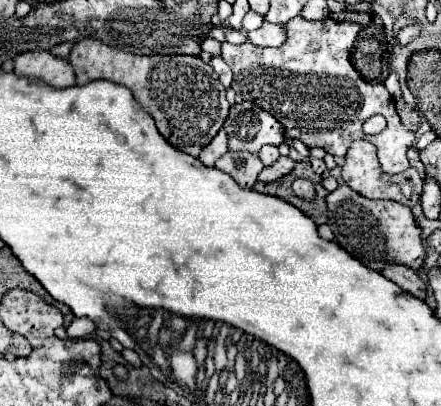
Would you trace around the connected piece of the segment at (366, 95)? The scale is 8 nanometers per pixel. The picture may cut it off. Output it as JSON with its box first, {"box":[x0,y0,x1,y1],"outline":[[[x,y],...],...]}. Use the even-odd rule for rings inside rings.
{"box":[223,16,415,174],"outline":[[[295,16],[291,22],[287,22],[287,42],[279,48],[259,48],[255,44],[241,44],[233,46],[229,42],[223,44],[223,60],[229,64],[233,70],[233,82],[231,88],[249,102],[259,104],[263,110],[271,112],[283,126],[289,138],[303,140],[305,146],[309,148],[323,148],[333,156],[345,156],[349,144],[359,138],[367,138],[379,152],[379,162],[387,174],[399,174],[409,168],[407,162],[407,148],[415,140],[415,132],[407,130],[399,114],[395,110],[393,96],[385,90],[383,84],[379,82],[367,82],[361,78],[361,74],[353,68],[351,64],[351,48],[355,42],[355,36],[359,32],[359,24],[349,24],[349,22],[333,22],[329,18],[319,20],[319,22],[309,22],[303,20],[301,16]],[[381,114],[387,120],[387,128],[375,136],[365,136],[363,134],[363,122],[373,116]]]}

